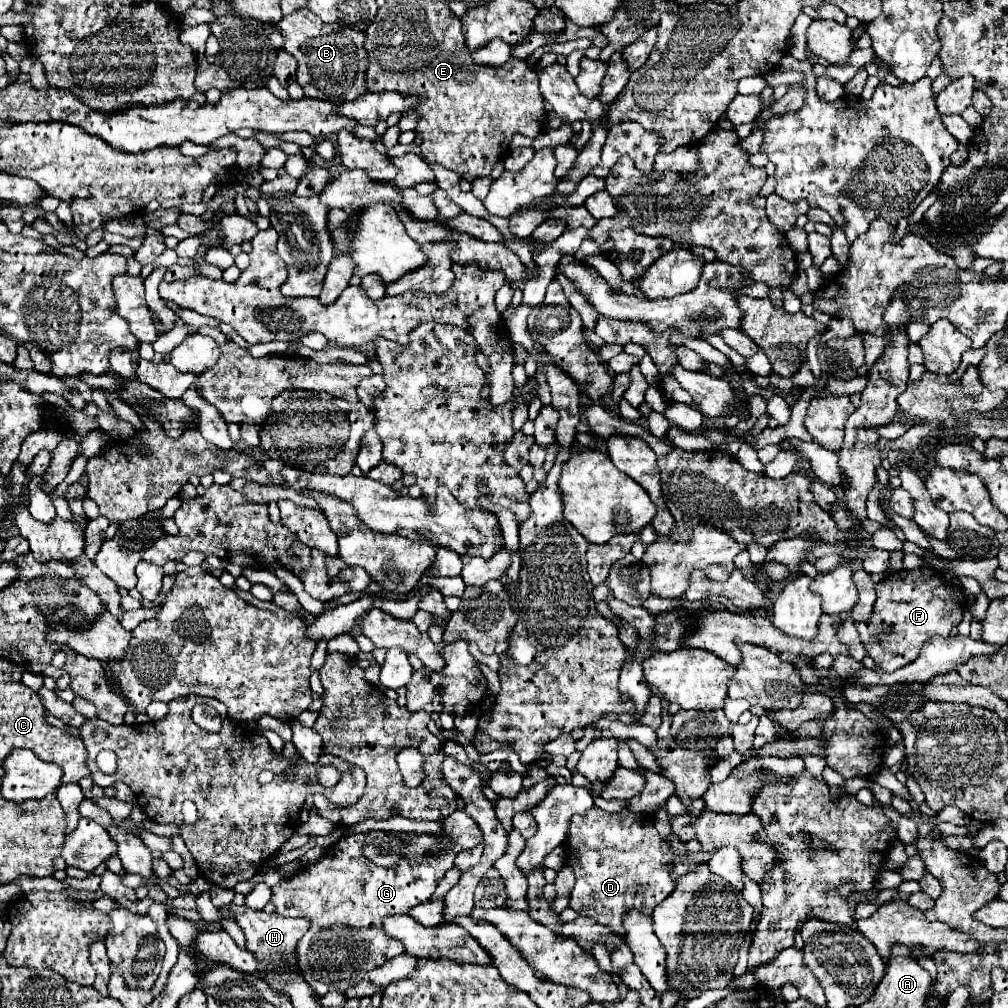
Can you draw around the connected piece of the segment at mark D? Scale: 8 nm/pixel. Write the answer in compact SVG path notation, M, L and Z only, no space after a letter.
M593 806L583 816L571 818L565 852L567 864L573 866L577 878L569 906L581 916L595 918L617 936L625 936L623 916L627 912L637 910L651 916L655 906L675 890L675 880L671 878L675 854L645 814L635 814L627 808L609 814Z

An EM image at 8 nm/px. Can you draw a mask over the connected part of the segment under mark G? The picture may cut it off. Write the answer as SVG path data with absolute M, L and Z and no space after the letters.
M465 810L441 818L439 824L441 832L435 834L435 838L451 840L449 846L443 846L441 854L429 852L411 862L403 852L397 864L381 868L365 858L363 834L345 834L339 842L327 848L327 854L317 864L305 866L305 870L273 888L275 906L281 916L307 916L311 920L307 938L299 944L297 958L303 978L319 996L325 996L331 990L345 992L361 982L361 978L373 968L405 954L405 946L381 930L383 918L391 914L407 914L409 908L429 902L437 882L455 866L457 852L469 850L481 842L481 830Z

